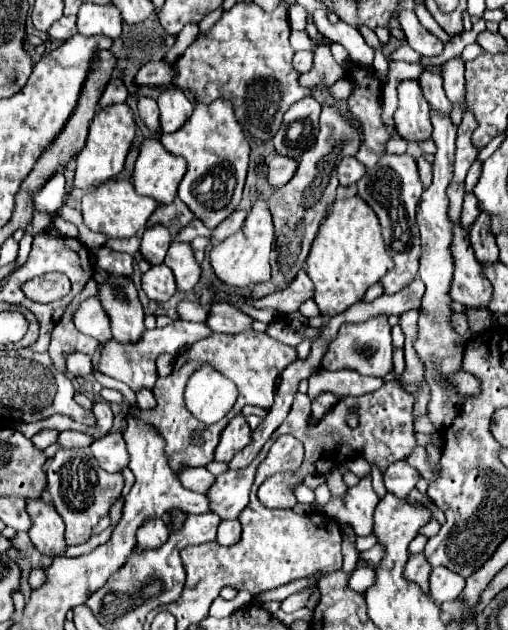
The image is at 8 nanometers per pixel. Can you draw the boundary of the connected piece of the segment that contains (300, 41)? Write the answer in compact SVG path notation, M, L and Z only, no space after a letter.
M292 30L290 33L290 44L291 47L296 51L310 50L315 51L321 45L327 45L330 47L333 43L332 40L325 38L317 45L311 40L306 31Z

